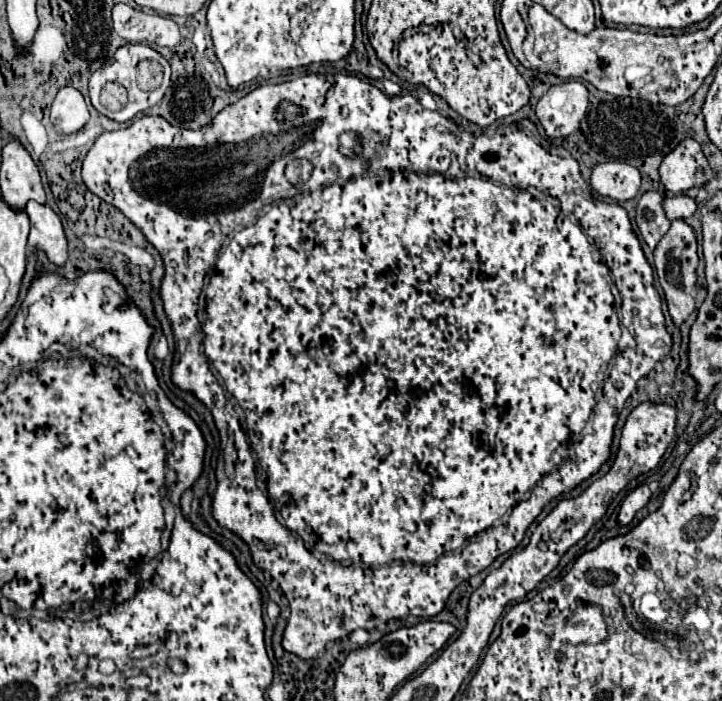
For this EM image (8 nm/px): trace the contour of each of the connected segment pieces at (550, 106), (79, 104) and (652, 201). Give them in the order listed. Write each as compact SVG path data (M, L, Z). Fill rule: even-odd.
M580 81L548 89L536 105L536 117L548 137L566 137L580 129L588 109L588 91Z
M62 87L50 109L50 121L54 123L54 127L60 133L70 135L82 129L88 119L90 119L90 113L82 93L74 87Z
M648 191L640 197L636 207L636 225L650 249L654 249L670 229L670 219L664 213L662 201L664 197L658 191Z

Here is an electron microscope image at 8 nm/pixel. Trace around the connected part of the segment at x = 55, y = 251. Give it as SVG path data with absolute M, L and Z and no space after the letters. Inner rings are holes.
M28 201L26 213L30 217L28 247L44 249L52 263L64 265L68 253L66 253L66 237L64 237L60 217L52 211L52 207L40 205L36 201Z

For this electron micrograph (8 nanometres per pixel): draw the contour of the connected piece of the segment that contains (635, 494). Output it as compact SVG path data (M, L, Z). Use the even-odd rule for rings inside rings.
M646 483L640 485L640 487L636 487L636 489L624 499L624 503L622 503L622 507L620 507L618 521L624 523L624 525L628 525L628 523L632 521L634 513L640 511L640 509L650 501L650 497L652 497L652 491L650 491L650 487L648 487Z

